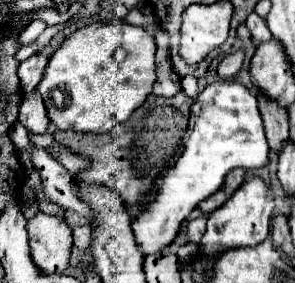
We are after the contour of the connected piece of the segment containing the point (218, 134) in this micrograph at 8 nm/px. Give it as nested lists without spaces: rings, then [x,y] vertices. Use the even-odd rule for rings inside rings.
[[[213,82],[197,94],[191,106],[191,134],[177,164],[167,170],[157,196],[145,204],[147,214],[139,214],[131,224],[135,240],[143,254],[163,250],[179,232],[181,222],[193,208],[211,194],[215,194],[225,176],[233,168],[263,168],[269,162],[269,144],[265,138],[263,122],[257,110],[257,98],[237,82]]]

